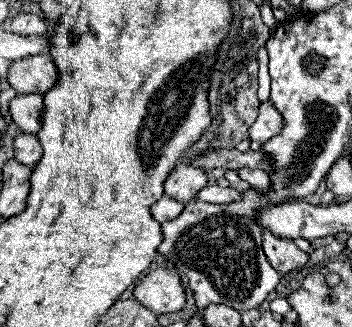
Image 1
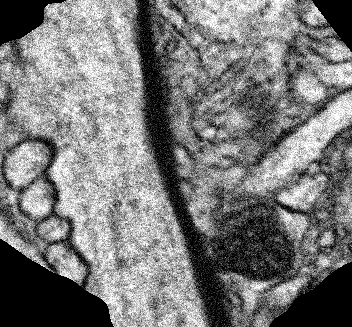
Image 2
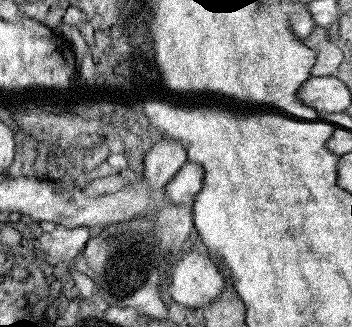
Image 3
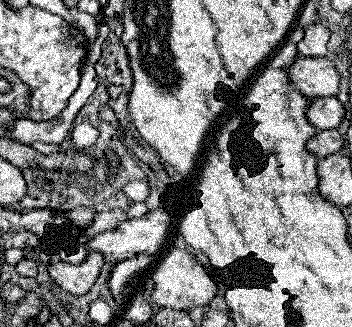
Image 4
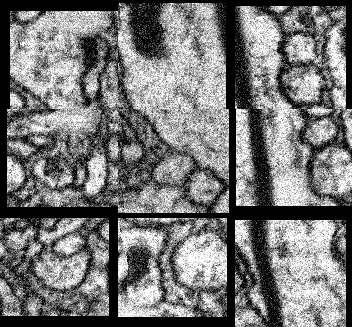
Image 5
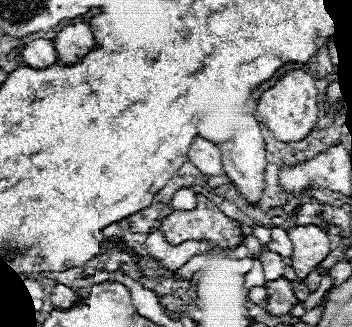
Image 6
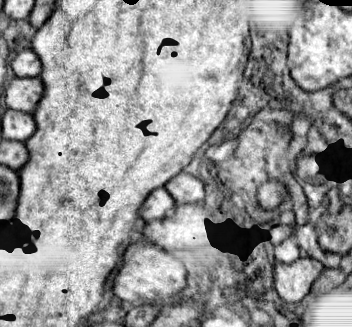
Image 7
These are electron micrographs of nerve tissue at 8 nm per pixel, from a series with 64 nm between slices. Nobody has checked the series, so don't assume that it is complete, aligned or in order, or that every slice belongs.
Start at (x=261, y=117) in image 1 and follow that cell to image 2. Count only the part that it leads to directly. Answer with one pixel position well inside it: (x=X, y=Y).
(x=219, y=59)

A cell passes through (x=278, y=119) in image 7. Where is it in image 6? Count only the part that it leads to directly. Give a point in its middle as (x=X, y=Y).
(x=172, y=257)

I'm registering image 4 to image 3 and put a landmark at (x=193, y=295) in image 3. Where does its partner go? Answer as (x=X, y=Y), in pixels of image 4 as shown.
(x=182, y=299)

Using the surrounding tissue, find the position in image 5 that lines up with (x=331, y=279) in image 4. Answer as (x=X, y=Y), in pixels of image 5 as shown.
(x=316, y=279)

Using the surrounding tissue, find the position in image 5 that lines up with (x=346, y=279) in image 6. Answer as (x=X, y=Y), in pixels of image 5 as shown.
(x=18, y=304)

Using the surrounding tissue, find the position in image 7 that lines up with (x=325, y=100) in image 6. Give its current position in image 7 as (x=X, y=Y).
(x=151, y=313)

